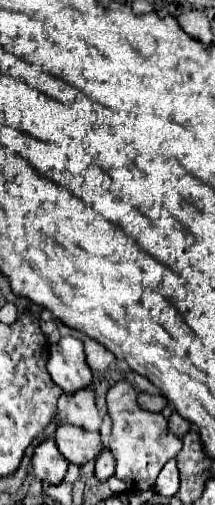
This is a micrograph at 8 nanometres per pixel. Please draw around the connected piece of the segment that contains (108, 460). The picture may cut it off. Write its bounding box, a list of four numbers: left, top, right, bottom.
[96,448,116,480]

